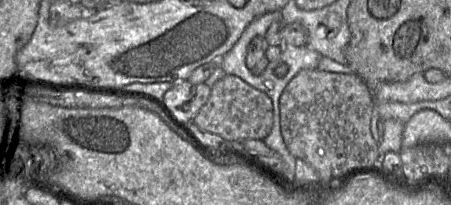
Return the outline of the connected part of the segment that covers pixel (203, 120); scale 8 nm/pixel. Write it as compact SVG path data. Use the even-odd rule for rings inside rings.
M227 74L211 87L208 101L193 118L202 130L222 136L227 141L263 140L273 126L273 102L264 92L238 76Z

